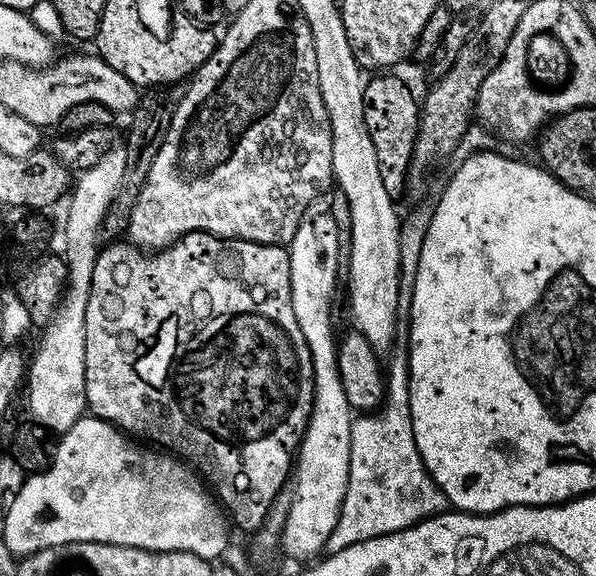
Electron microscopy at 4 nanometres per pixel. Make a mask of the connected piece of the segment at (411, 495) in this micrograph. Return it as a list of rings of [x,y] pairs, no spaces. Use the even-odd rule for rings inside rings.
[[[416,209],[407,221],[399,226],[401,277],[400,294],[397,298],[396,333],[394,346],[390,350],[386,365],[386,397],[379,414],[372,423],[373,416],[362,413],[351,420],[352,434],[349,441],[349,481],[340,517],[336,528],[328,537],[325,550],[334,554],[360,541],[372,537],[390,535],[413,527],[422,519],[442,514],[449,510],[447,497],[434,483],[416,447],[415,433],[412,431],[411,383],[410,383],[410,333],[412,296],[415,289],[416,273],[419,271],[420,250],[433,210]]]

